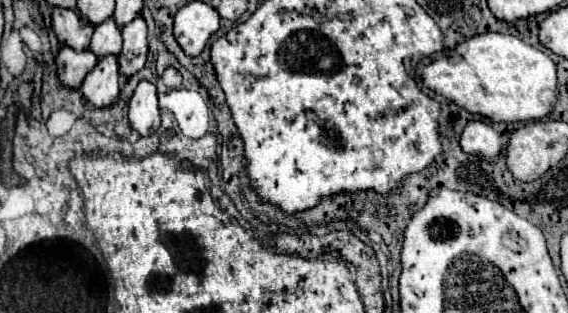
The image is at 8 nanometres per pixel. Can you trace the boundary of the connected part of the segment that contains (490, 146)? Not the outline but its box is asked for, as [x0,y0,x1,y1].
[460,121,500,159]

